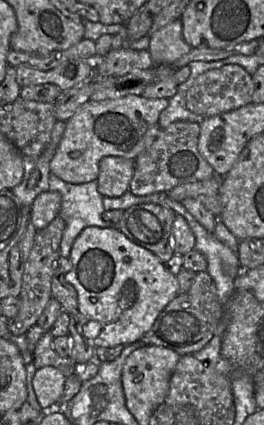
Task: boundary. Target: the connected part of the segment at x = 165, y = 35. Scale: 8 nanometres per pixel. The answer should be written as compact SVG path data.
M181 19L170 22L150 36L148 52L155 65L173 65L191 50L183 38Z

